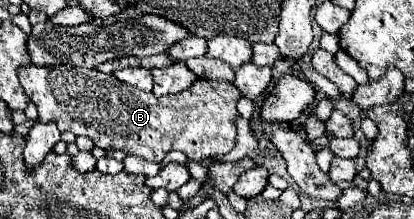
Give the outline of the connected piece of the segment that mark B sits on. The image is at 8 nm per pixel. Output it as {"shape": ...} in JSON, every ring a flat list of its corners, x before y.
{"shape":[[27,64,17,70,17,76,19,76,19,82,21,82,25,94,29,96,29,100,37,104,41,122,53,120,53,122,57,122,61,132,71,130,77,136,89,136,95,142,95,146,99,146,103,150,109,150,109,148,121,150,125,154,141,156,149,162,161,162,169,150,181,150,187,158,201,162,203,158,217,158,235,148,237,128,235,128,233,120,237,116,235,104,241,94,239,94,239,90,235,90,235,86,231,82,225,82,225,80,217,82,217,80,197,78,191,88,187,88,179,94,157,98,155,94,139,92,137,88,131,88,131,86,119,82,111,74,107,76,99,70,87,70,83,66,71,66,71,64,47,66,47,68]]}

